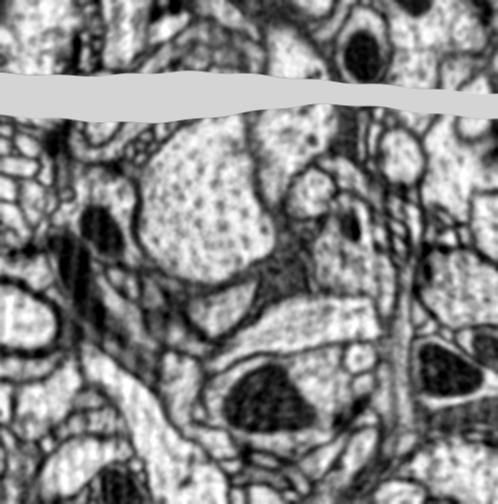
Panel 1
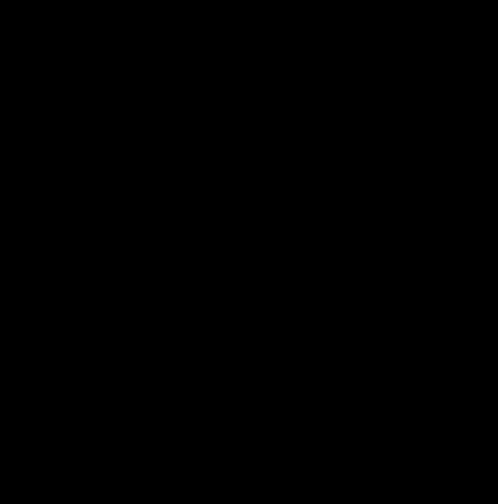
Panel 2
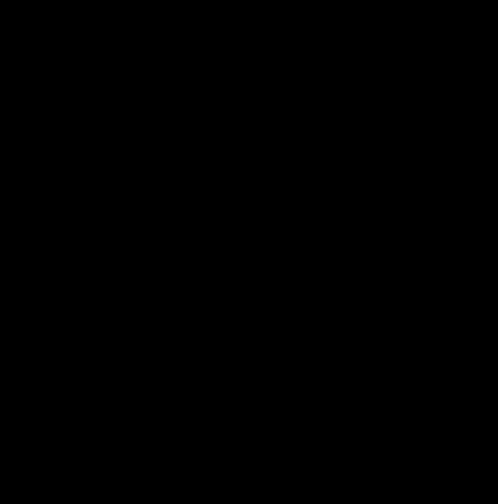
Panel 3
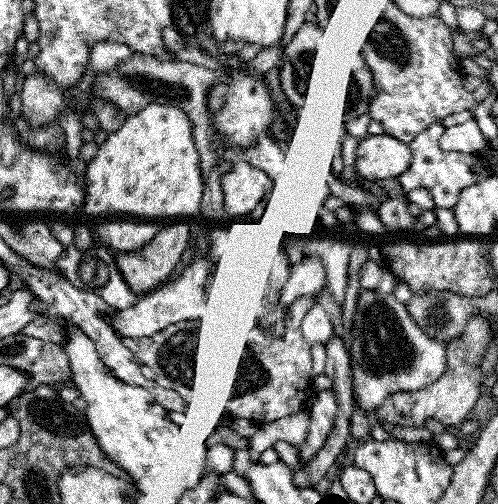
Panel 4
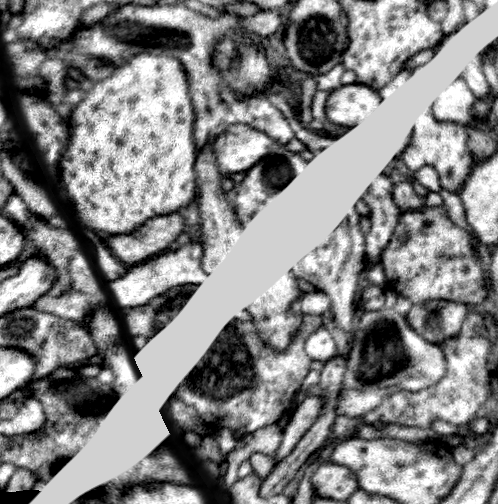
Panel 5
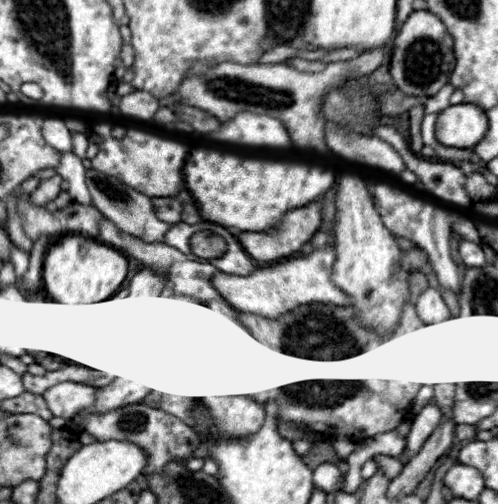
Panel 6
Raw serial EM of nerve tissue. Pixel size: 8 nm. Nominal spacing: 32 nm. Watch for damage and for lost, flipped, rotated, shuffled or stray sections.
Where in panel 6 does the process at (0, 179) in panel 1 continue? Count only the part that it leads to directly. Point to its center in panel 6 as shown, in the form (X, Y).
(54, 131)

